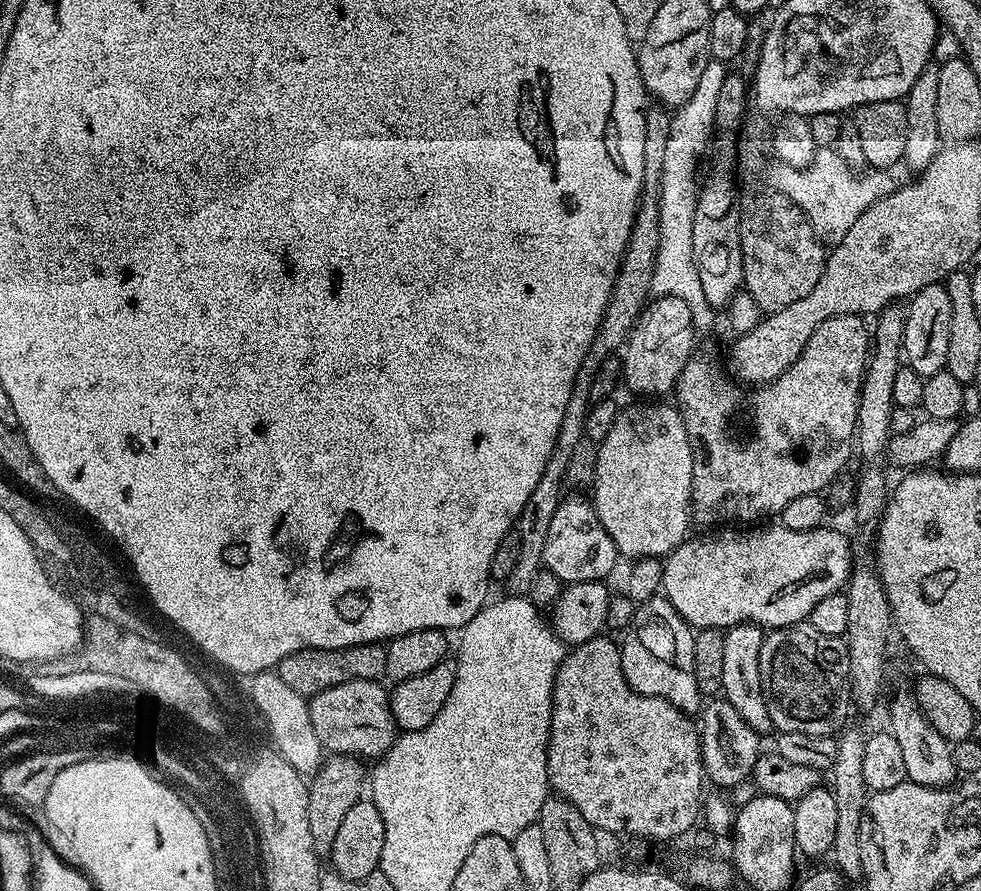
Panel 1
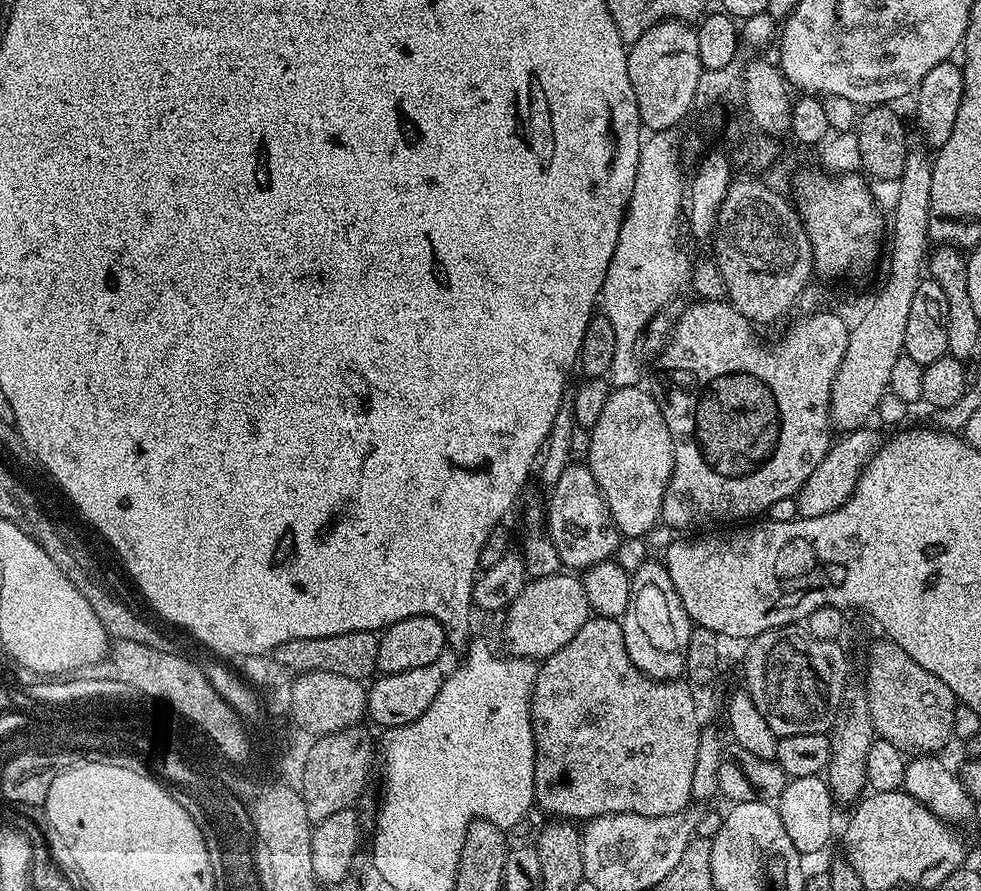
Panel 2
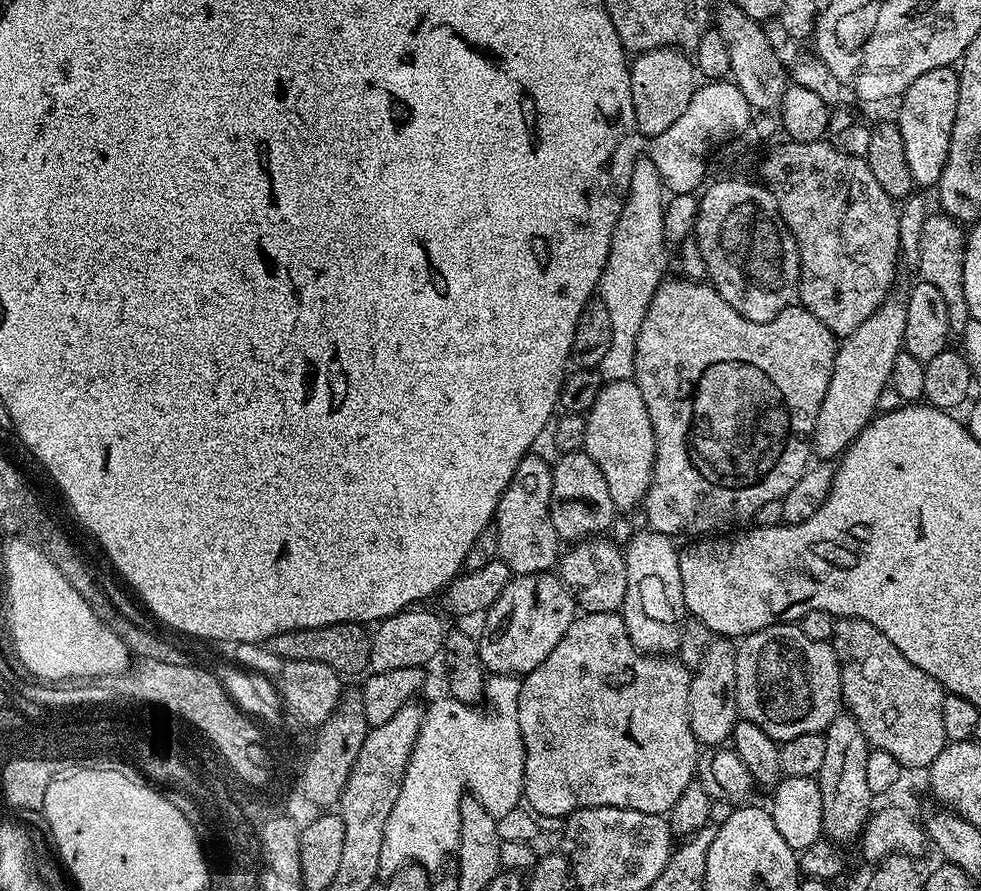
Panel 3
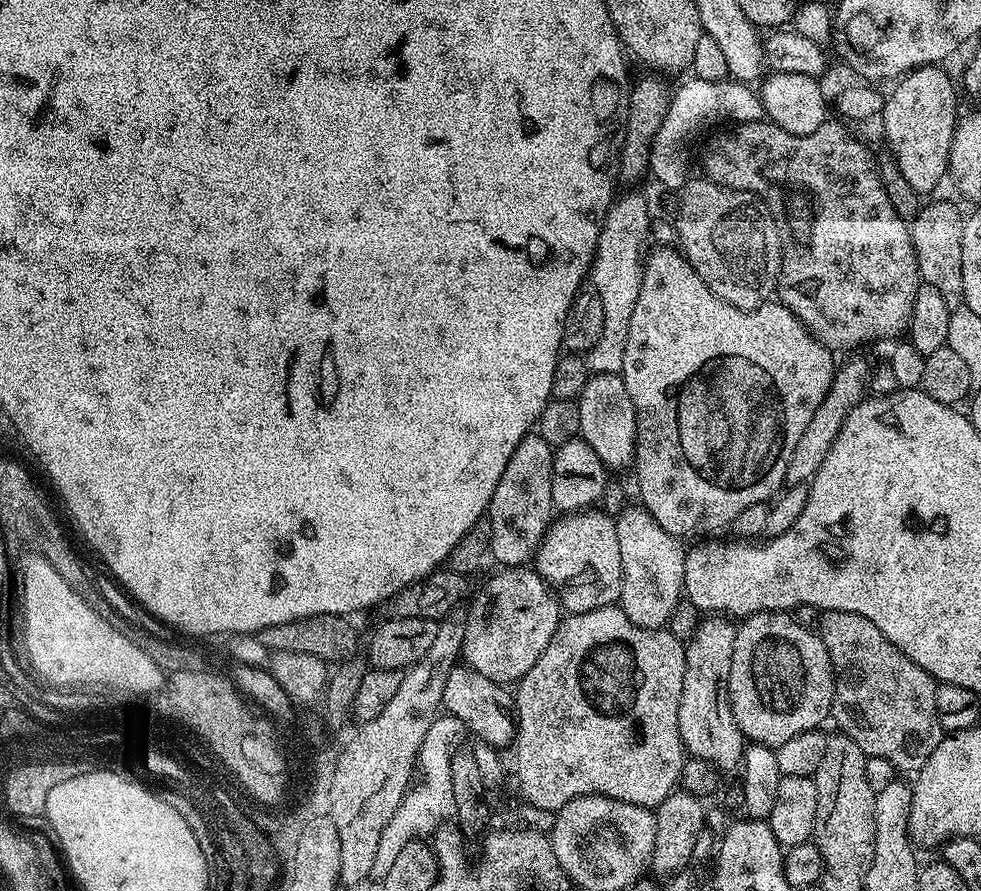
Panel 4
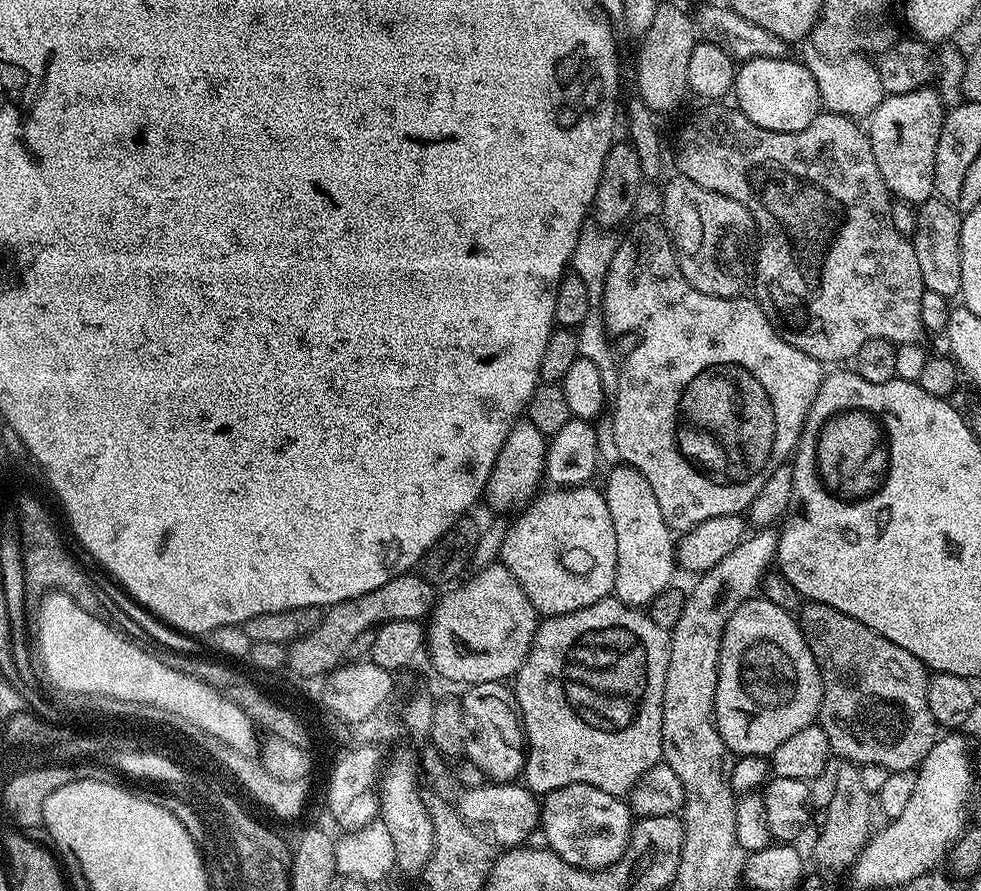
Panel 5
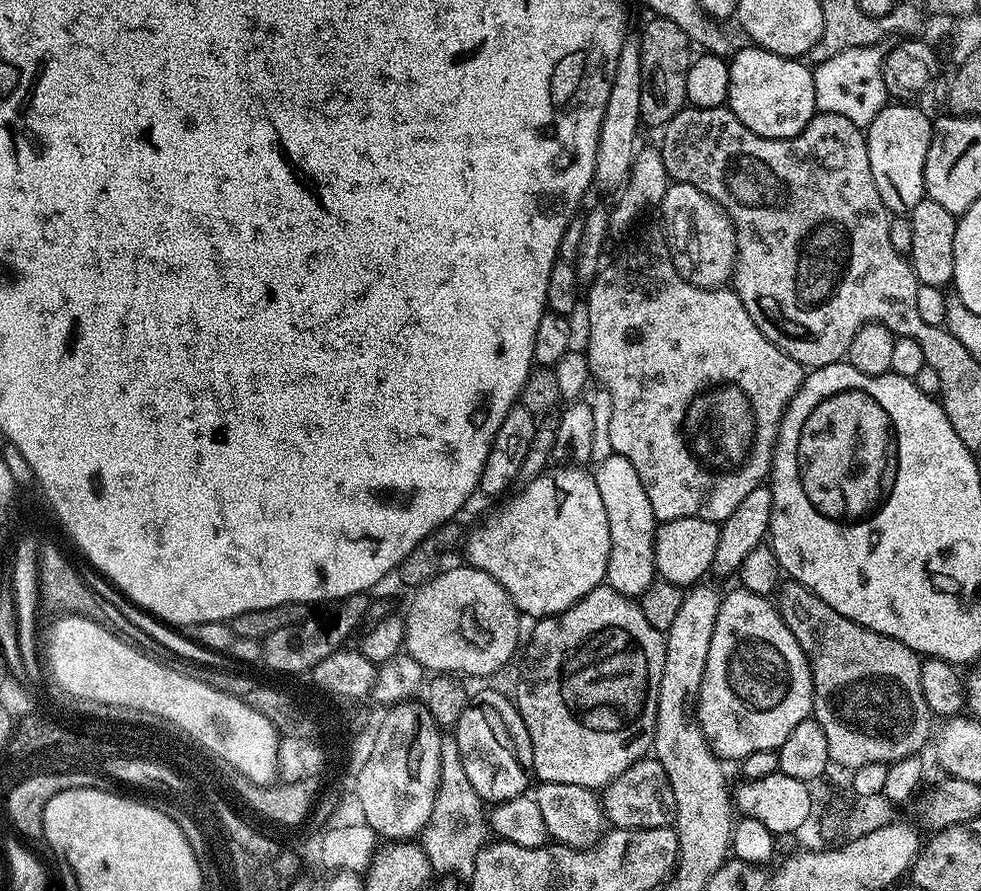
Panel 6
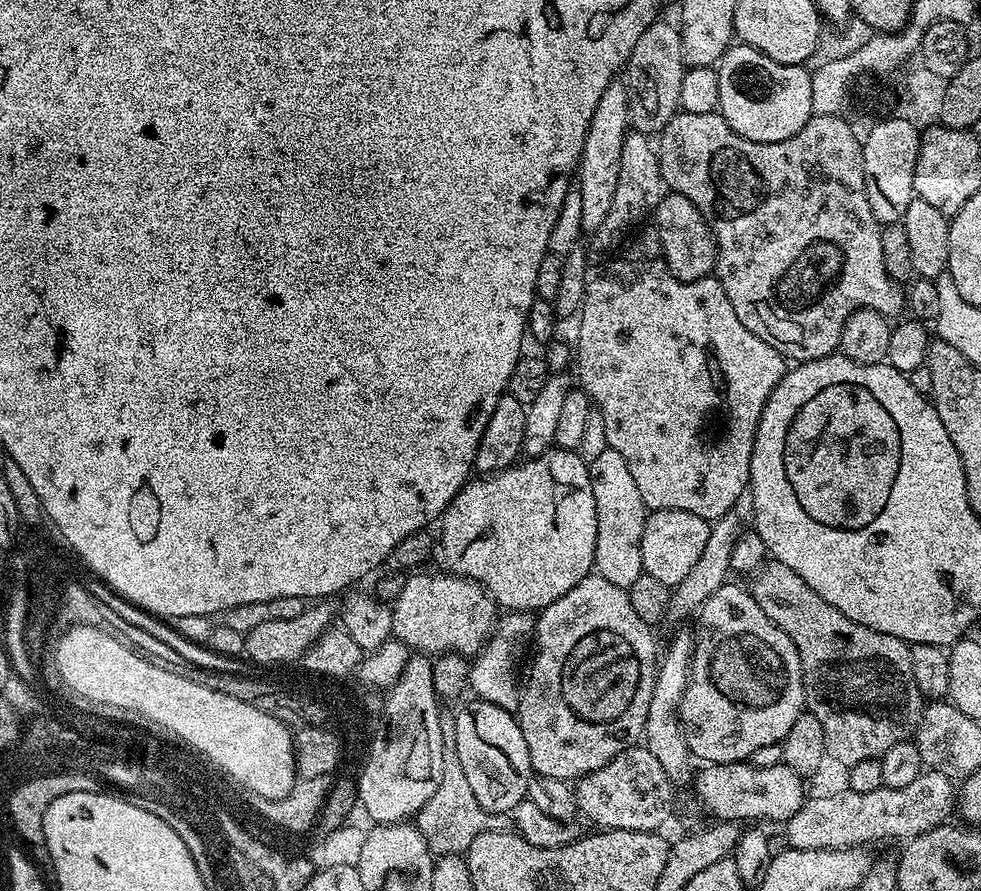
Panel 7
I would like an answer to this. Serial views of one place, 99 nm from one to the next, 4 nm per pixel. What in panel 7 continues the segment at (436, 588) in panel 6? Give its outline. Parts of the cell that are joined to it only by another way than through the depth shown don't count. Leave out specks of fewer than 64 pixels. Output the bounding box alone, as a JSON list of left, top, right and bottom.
[390,574,498,658]

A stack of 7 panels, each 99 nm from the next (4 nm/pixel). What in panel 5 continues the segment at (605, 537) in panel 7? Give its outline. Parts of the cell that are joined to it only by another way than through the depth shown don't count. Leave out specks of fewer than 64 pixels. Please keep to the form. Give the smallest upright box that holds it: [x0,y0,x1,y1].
[602,466,678,609]

